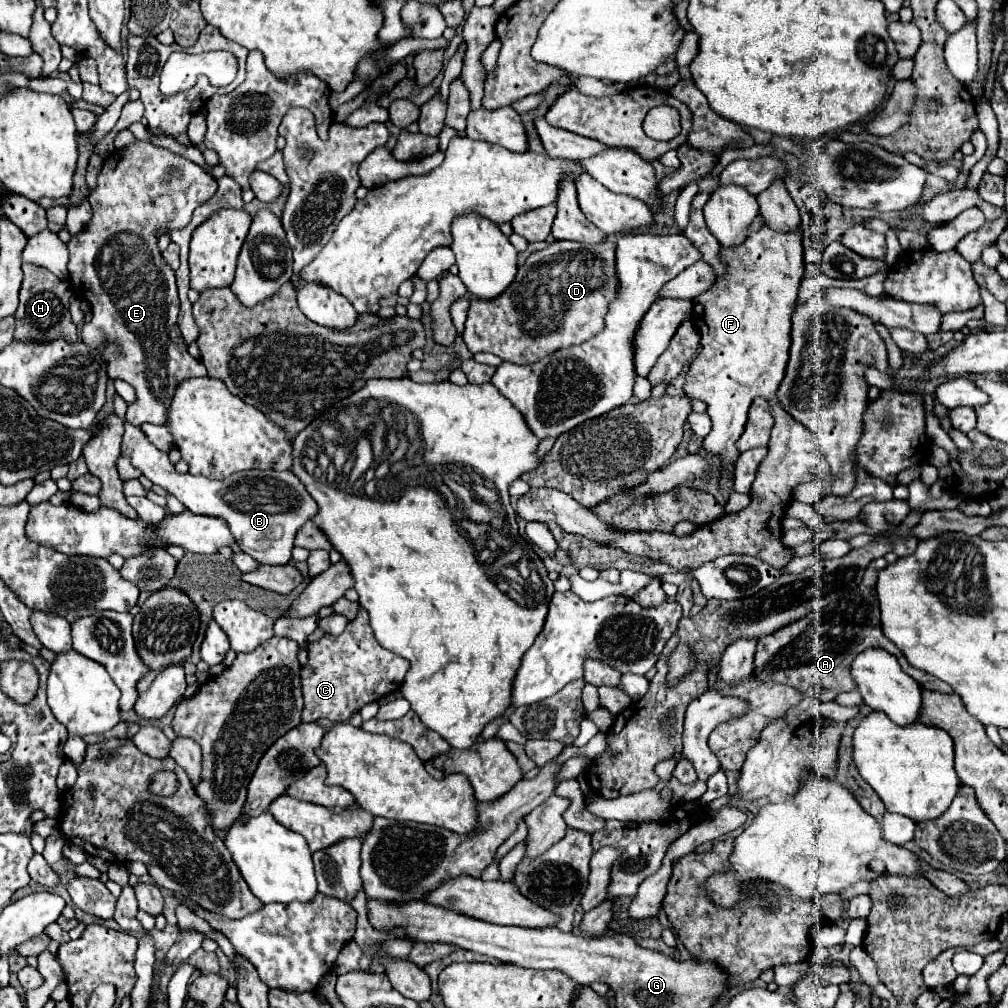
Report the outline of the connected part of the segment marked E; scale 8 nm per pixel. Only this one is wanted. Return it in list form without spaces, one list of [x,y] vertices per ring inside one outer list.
[[[138,140],[122,150],[116,150],[112,152],[106,160],[104,160],[104,166],[102,166],[102,172],[98,176],[98,186],[96,190],[88,196],[90,204],[92,204],[92,220],[78,232],[70,238],[70,242],[66,244],[68,246],[68,252],[70,252],[70,262],[68,262],[68,272],[70,272],[70,284],[74,288],[74,294],[80,296],[84,294],[84,298],[90,302],[92,306],[92,320],[84,324],[82,328],[82,340],[90,346],[90,348],[96,348],[104,360],[106,360],[106,372],[110,378],[120,378],[120,380],[126,380],[134,390],[136,390],[136,400],[132,404],[128,404],[128,410],[126,410],[126,420],[130,420],[130,424],[134,426],[140,426],[144,422],[152,422],[152,424],[164,424],[164,414],[168,410],[168,402],[172,400],[172,390],[184,380],[184,378],[192,378],[192,376],[206,376],[206,370],[200,362],[196,362],[190,354],[188,354],[188,346],[180,334],[180,326],[178,326],[178,292],[176,292],[176,280],[174,280],[174,270],[164,262],[158,246],[156,246],[156,240],[160,234],[166,232],[166,228],[182,228],[190,222],[192,218],[192,212],[196,206],[200,206],[202,202],[206,202],[208,198],[212,198],[212,194],[216,192],[216,180],[204,172],[198,164],[178,156],[178,154],[172,154],[170,150],[166,148],[158,148],[158,146],[152,146],[150,142],[144,142],[144,140]]]

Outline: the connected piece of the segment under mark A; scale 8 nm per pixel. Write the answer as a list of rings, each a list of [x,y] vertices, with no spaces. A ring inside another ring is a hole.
[[[858,586],[852,590],[846,598],[838,598],[836,602],[830,602],[822,612],[810,612],[804,618],[780,628],[778,632],[764,636],[758,640],[756,656],[754,656],[754,676],[762,682],[782,682],[792,684],[804,692],[804,700],[800,706],[796,706],[790,716],[772,720],[772,724],[780,722],[782,726],[796,728],[800,724],[800,712],[806,706],[812,706],[814,702],[822,700],[834,700],[836,694],[854,690],[854,680],[850,676],[850,664],[866,648],[884,648],[890,654],[894,654],[906,674],[910,674],[922,688],[938,690],[938,692],[952,692],[950,684],[942,682],[940,678],[918,670],[908,664],[900,648],[890,642],[880,628],[880,610],[878,610],[878,598],[874,586]]]

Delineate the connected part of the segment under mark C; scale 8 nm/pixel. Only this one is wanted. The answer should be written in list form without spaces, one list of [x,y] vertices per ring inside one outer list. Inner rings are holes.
[[[360,608],[356,618],[348,622],[340,636],[324,634],[318,642],[310,642],[308,664],[302,668],[304,712],[302,722],[328,718],[332,722],[346,722],[364,704],[376,702],[400,690],[408,672],[408,660],[382,648],[370,628],[366,610]]]

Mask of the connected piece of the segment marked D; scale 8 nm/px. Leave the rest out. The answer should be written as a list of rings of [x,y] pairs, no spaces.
[[[554,240],[544,250],[528,256],[528,260],[518,268],[514,282],[504,290],[504,294],[492,300],[470,300],[468,318],[464,324],[464,342],[472,354],[492,352],[502,360],[514,364],[532,364],[540,358],[554,354],[556,350],[570,348],[586,342],[600,330],[604,330],[604,318],[608,314],[610,302],[618,294],[618,274],[616,274],[616,246],[610,242],[570,242]]]

